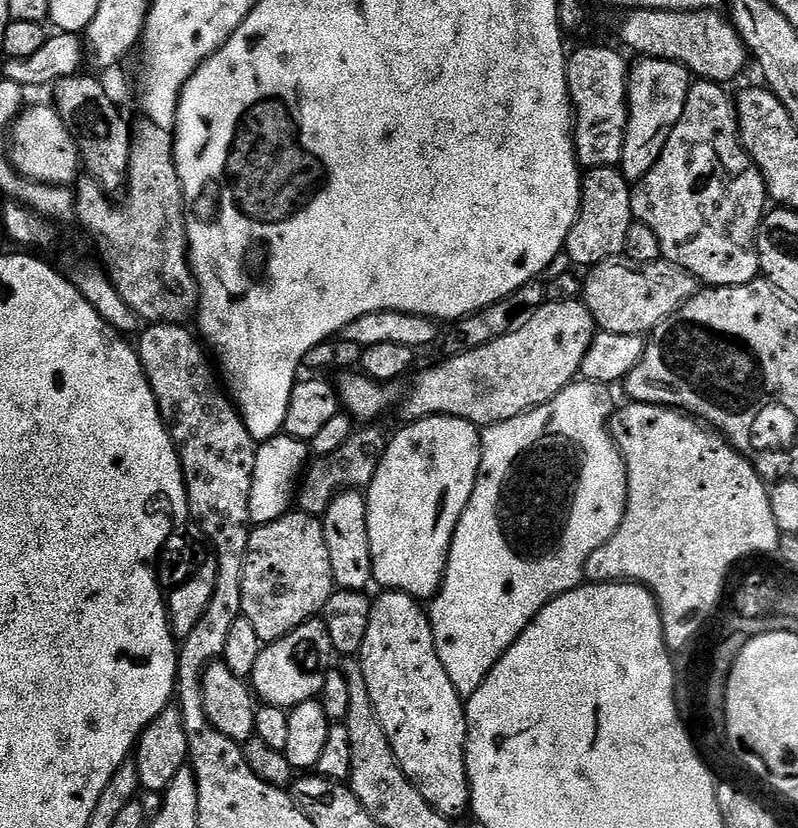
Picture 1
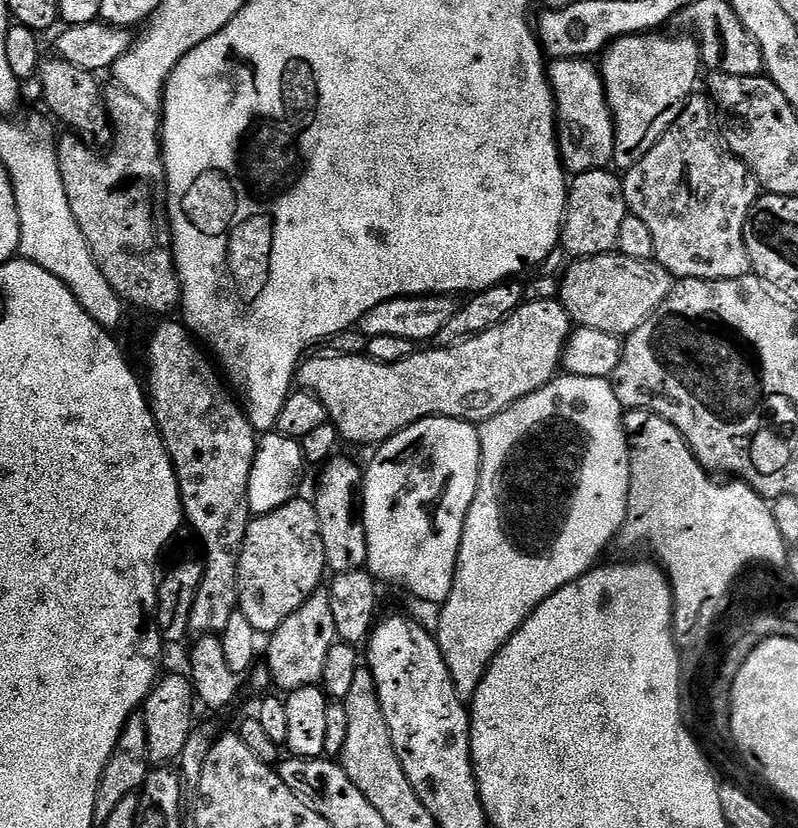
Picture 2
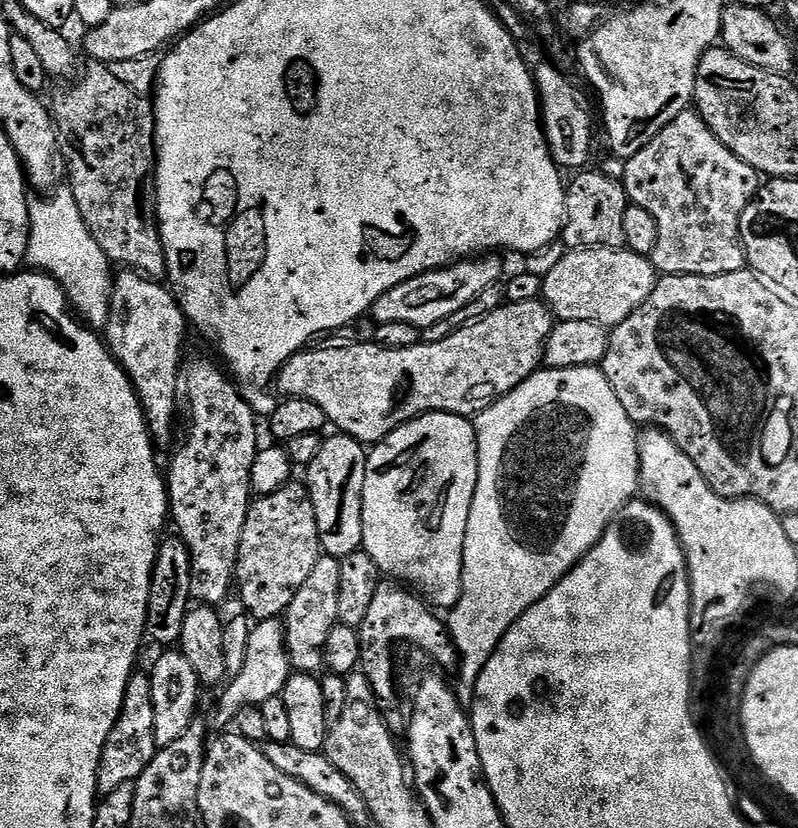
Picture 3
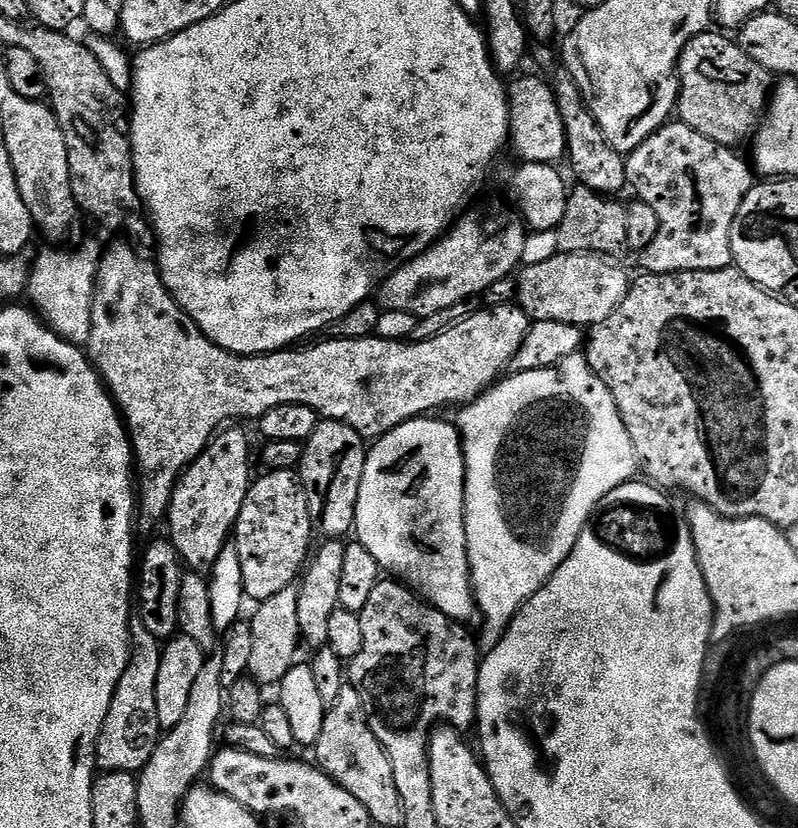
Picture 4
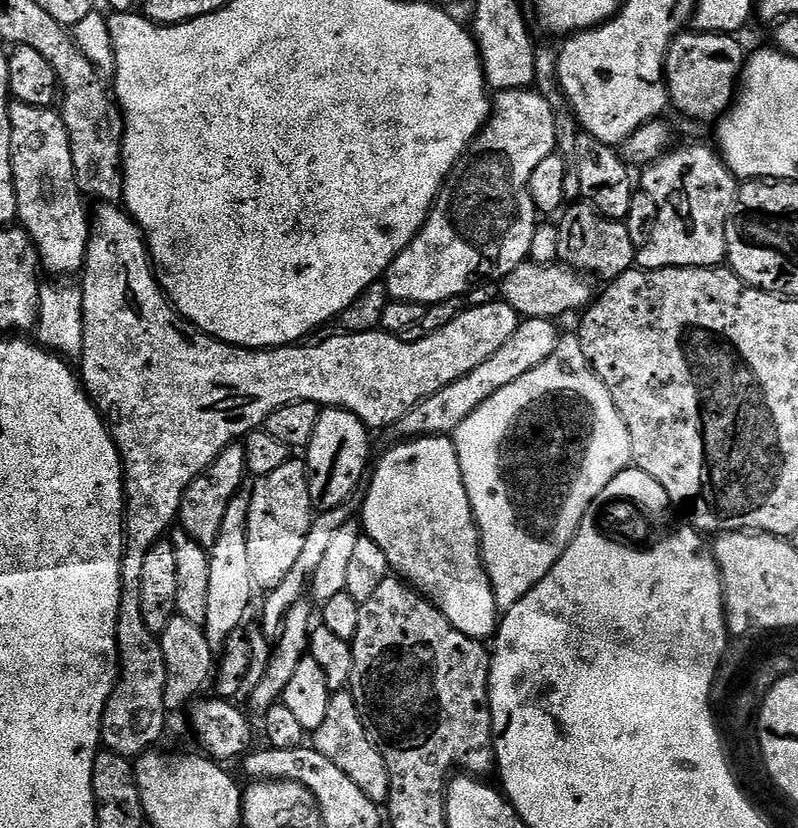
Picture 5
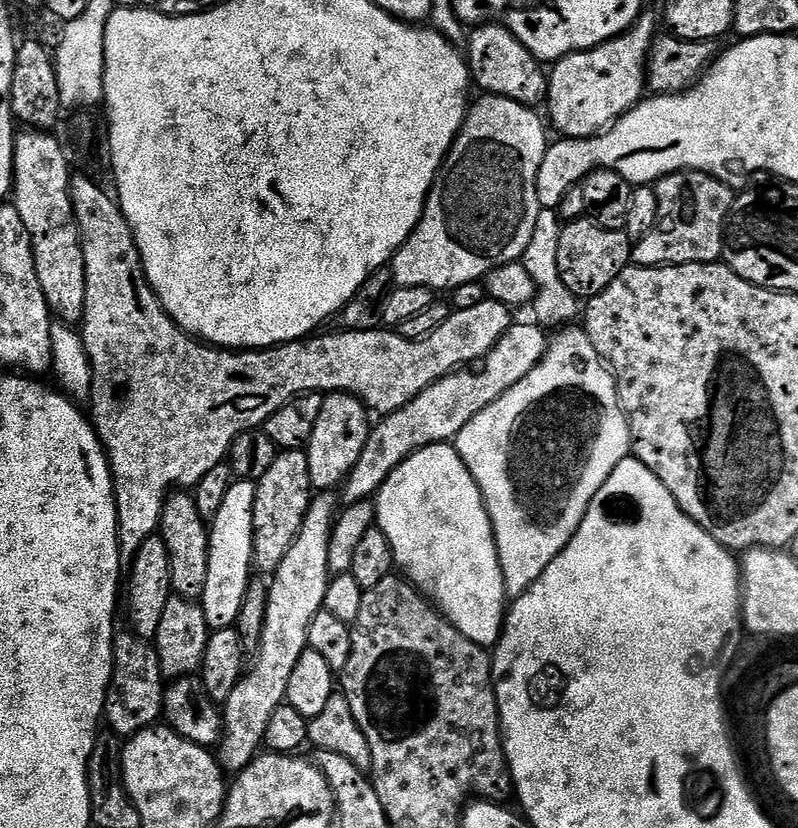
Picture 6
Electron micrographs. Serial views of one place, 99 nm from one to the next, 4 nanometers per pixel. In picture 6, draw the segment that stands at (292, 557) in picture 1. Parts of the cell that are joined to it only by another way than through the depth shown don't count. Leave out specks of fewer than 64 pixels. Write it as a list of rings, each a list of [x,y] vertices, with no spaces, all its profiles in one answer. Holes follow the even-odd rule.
[[[281,451],[274,466],[270,466],[270,470],[266,470],[266,474],[255,481],[255,485],[252,563],[257,573],[275,574],[278,566],[282,566],[282,558],[286,558],[286,550],[294,546],[294,538],[298,538],[302,522],[312,505],[314,489],[310,482],[307,451]]]

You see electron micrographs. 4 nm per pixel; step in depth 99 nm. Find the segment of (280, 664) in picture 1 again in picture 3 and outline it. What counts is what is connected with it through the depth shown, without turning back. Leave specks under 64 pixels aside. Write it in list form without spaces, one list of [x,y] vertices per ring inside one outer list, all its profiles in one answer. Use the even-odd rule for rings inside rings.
[[[321,555],[314,570],[310,570],[310,578],[306,578],[298,594],[294,594],[294,602],[290,602],[288,611],[282,617],[286,634],[286,650],[297,673],[316,674],[324,668],[326,638],[330,638],[330,630],[334,630],[338,623],[339,573],[340,561],[335,560],[333,556]]]

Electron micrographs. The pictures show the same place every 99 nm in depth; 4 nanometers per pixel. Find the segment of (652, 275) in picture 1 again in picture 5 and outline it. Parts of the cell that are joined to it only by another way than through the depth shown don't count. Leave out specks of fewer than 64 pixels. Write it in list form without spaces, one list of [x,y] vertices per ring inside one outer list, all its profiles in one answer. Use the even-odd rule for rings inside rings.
[[[525,262],[503,276],[499,290],[503,303],[509,304],[522,318],[555,321],[556,316],[564,316],[567,312],[579,313],[592,303],[594,291],[592,292],[587,282],[589,283],[581,273],[573,272],[571,268],[559,262]]]

